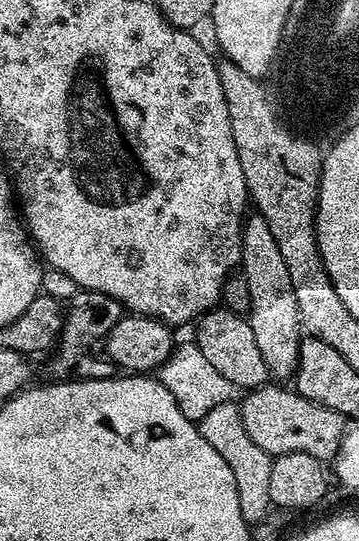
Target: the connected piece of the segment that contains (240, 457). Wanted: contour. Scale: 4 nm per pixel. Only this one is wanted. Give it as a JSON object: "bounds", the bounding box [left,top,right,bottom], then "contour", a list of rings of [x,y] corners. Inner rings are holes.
{"bounds":[198,402,273,525],"contour":[[[235,402],[223,403],[217,405],[215,409],[210,409],[210,413],[206,413],[206,417],[199,420],[198,426],[202,437],[206,437],[206,441],[210,441],[210,445],[214,445],[215,451],[226,460],[226,465],[230,465],[230,473],[234,473],[234,485],[238,489],[238,506],[242,509],[242,517],[250,525],[262,522],[272,507],[270,501],[270,469],[272,468],[273,456],[268,455],[266,449],[254,445],[253,438],[246,431],[246,425],[242,423],[242,413]]]}

